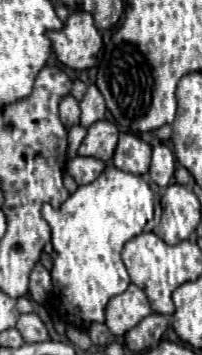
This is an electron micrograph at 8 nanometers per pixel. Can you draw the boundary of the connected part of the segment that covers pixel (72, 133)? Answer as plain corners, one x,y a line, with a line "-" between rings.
81,125
73,126
68,130
67,159
71,160
77,156
77,151
81,145
81,140
85,138
85,128

